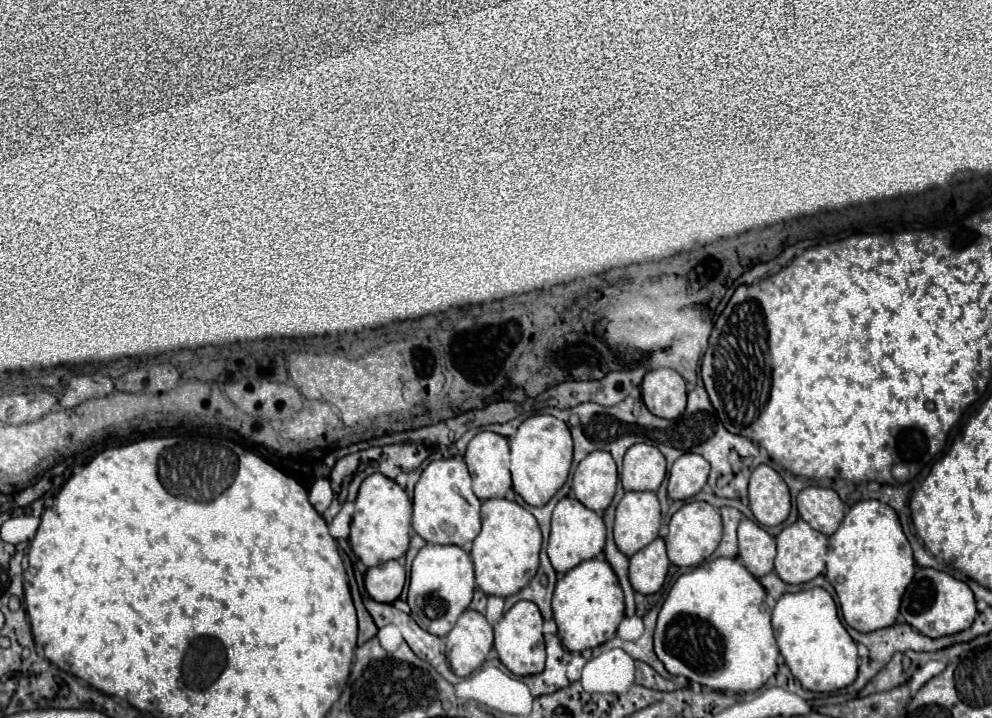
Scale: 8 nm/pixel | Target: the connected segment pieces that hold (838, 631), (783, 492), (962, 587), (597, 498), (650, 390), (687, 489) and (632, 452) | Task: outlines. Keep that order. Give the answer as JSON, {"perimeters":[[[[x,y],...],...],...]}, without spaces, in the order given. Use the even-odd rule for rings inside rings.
{"perimeters":[[[[822,587],[782,595],[772,611],[772,627],[788,669],[802,683],[804,689],[816,693],[830,693],[849,686],[856,679],[856,643],[838,619],[832,595]]],[[[758,465],[752,471],[748,499],[752,499],[754,517],[766,527],[780,525],[790,513],[788,487],[782,477],[768,465]]],[[[926,567],[916,569],[914,581],[906,589],[900,609],[900,615],[908,625],[932,639],[968,629],[968,625],[972,625],[972,621],[976,619],[976,613],[976,599],[964,581],[958,581],[948,573]]],[[[588,453],[574,471],[572,491],[576,499],[592,511],[604,511],[618,483],[617,466],[608,453]]],[[[654,369],[650,371],[642,385],[642,399],[646,407],[662,419],[676,419],[686,411],[686,381],[674,369]]],[[[696,453],[682,455],[680,459],[676,459],[676,463],[670,469],[668,497],[680,499],[680,501],[694,497],[708,481],[708,471],[710,471],[710,465],[704,457]]],[[[632,445],[624,455],[622,485],[626,491],[656,491],[666,477],[666,459],[652,445]]]]}

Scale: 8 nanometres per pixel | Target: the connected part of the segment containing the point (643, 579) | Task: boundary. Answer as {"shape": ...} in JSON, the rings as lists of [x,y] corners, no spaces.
{"shape":[[[662,539],[652,541],[630,557],[630,585],[642,595],[656,593],[666,579],[670,561]]]}

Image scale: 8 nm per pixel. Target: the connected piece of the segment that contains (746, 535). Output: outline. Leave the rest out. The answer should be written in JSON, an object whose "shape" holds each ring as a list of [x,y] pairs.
{"shape":[[[742,519],[738,527],[738,549],[742,565],[754,575],[762,577],[774,569],[776,541],[754,521]]]}

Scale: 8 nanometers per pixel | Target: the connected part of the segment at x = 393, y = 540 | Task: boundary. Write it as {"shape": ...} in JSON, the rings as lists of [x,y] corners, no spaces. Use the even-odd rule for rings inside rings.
{"shape":[[[374,473],[368,477],[368,481],[364,481],[364,485],[360,485],[360,493],[356,497],[356,511],[352,515],[348,537],[352,551],[366,567],[376,567],[390,559],[400,559],[406,555],[410,543],[410,519],[412,503],[406,491],[382,473]]]}

